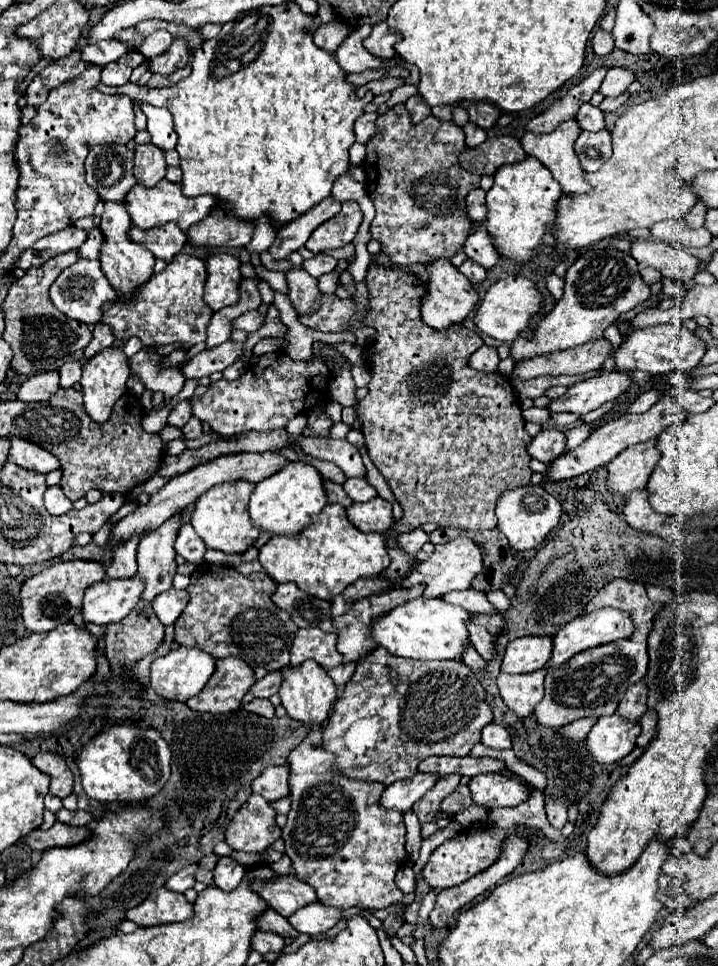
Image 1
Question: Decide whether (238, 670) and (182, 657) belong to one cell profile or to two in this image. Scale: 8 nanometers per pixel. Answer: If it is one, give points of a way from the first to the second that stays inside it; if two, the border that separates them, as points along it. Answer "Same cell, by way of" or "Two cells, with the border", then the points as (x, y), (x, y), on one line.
Two cells, with the border (187, 703), (187, 700), (190, 700), (193, 696), (198, 696), (199, 692), (203, 691), (205, 684), (211, 679), (215, 671), (216, 659)

